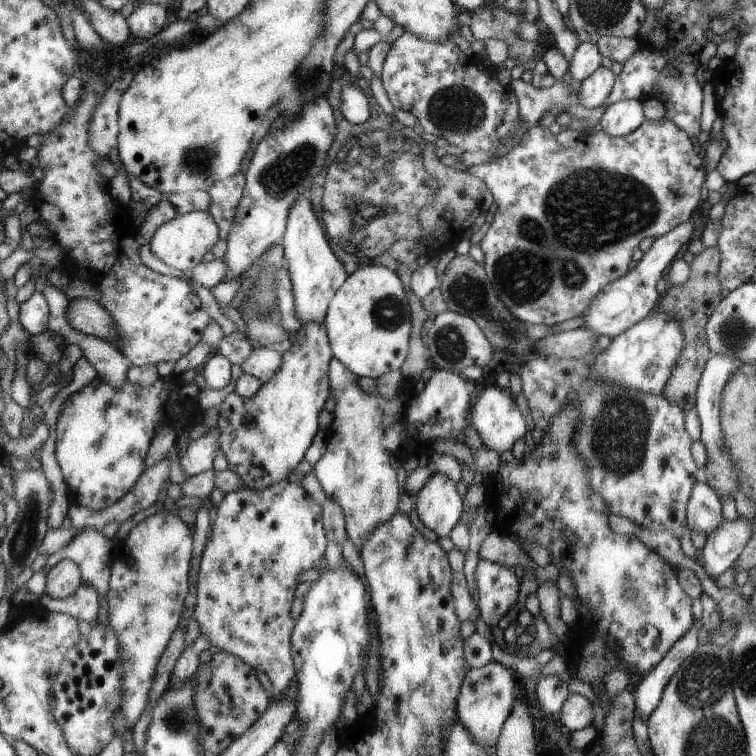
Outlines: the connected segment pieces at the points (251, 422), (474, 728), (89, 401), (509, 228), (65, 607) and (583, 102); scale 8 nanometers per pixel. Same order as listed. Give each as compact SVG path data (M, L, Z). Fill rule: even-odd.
M311 322L301 324L289 338L290 348L282 353L282 364L276 374L268 382L263 383L261 389L252 398L245 399L246 414L236 414L236 392L226 396L219 404L219 419L217 422L220 430L220 452L226 456L228 470L236 472L242 478L242 488L248 490L262 490L276 482L288 480L289 474L294 473L294 468L304 460L304 452L312 444L312 438L318 432L318 414L324 408L330 396L330 378L328 368L333 358L332 343L329 334L326 334L326 325Z
M496 661L486 664L484 668L471 668L462 683L460 698L458 698L458 718L472 734L472 738L492 749L496 745L501 730L504 728L506 718L510 717L516 700L516 680L514 674L504 664Z
M173 375L158 376L152 385L146 386L136 385L128 379L122 384L110 385L95 377L66 400L57 418L55 454L70 505L100 512L134 488L146 468L144 460L154 436L154 424L162 424L168 418L162 406L168 406L170 402L172 379Z
M665 117L656 120L646 118L634 132L630 132L626 136L612 138L606 132L598 131L590 136L581 137L574 148L563 148L554 140L554 135L549 127L542 128L540 124L536 124L526 131L522 140L506 156L502 156L494 162L466 167L465 171L472 176L477 176L487 184L487 188L492 192L493 202L497 206L494 220L480 242L480 248L486 255L483 265L491 288L496 290L498 298L508 306L508 310L512 312L514 318L518 318L522 322L528 322L528 324L546 324L546 326L552 326L584 314L586 308L590 306L590 302L593 302L594 298L607 285L610 285L610 282L617 280L628 272L630 262L632 262L632 254L634 254L636 248L639 248L638 244L644 238L664 236L670 230L674 230L678 224L688 222L694 208L700 202L700 196L702 196L700 190L702 190L702 184L706 180L704 160L694 152L694 146L690 142L688 134L677 123L670 122Z
M83 582L76 590L62 600L50 598L45 592L39 590L39 603L41 607L50 612L63 612L77 618L82 622L94 624L98 618L98 604L100 596L96 588L88 582Z
M600 66L596 72L593 72L579 84L578 105L592 110L602 106L604 100L612 92L615 82L616 77L612 73L612 69Z

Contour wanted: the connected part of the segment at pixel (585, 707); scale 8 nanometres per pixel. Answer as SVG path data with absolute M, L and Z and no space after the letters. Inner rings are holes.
M570 694L562 705L558 724L565 732L592 729L594 720L592 702L581 694Z

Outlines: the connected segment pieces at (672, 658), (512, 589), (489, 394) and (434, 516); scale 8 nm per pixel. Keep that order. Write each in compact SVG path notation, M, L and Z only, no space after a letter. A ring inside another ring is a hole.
M701 620L694 622L690 630L680 640L676 642L672 649L666 653L660 662L640 680L636 686L636 711L640 714L642 720L648 720L648 717L662 698L664 689L676 671L684 664L688 656L696 652L700 646L698 641L699 630L702 627Z
M479 559L474 570L476 590L480 603L480 616L491 628L494 616L500 620L516 602L520 592L520 578L506 566L498 562Z
M497 384L492 388L477 391L470 414L472 415L470 425L478 432L482 446L488 450L496 450L498 454L510 450L510 446L526 432L526 420L518 404L510 396L510 392L506 392L506 388L499 387Z
M435 471L418 492L416 510L419 519L439 538L460 522L464 500L458 494L456 484L440 472Z

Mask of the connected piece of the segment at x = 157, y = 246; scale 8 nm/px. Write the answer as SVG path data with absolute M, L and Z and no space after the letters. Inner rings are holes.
M194 211L178 214L170 222L156 229L150 242L152 254L168 266L174 266L184 272L192 270L196 264L209 257L210 249L221 239L217 220L208 211Z

